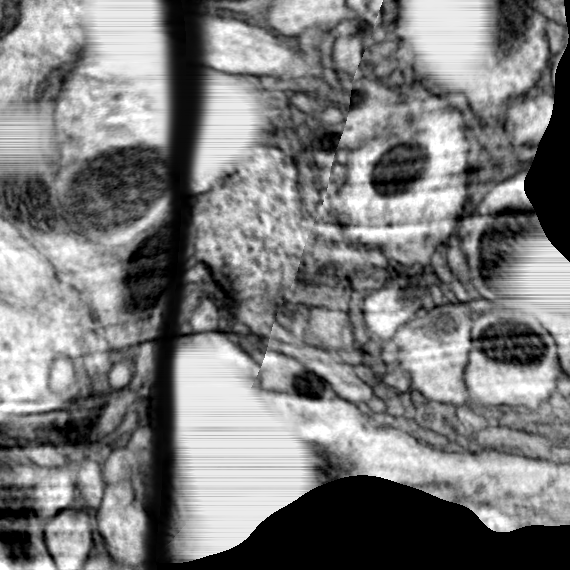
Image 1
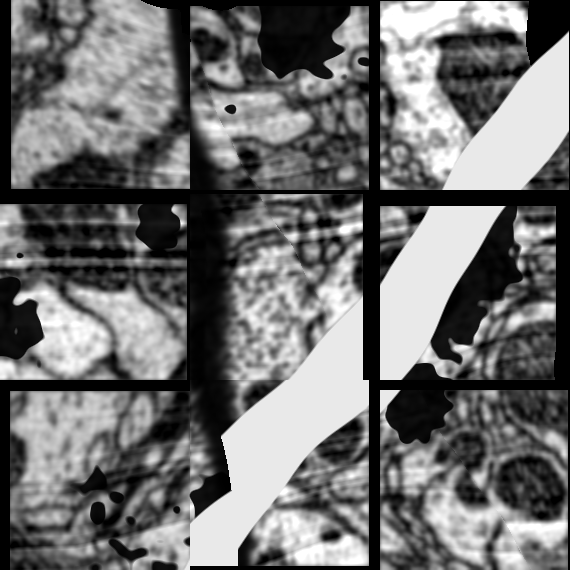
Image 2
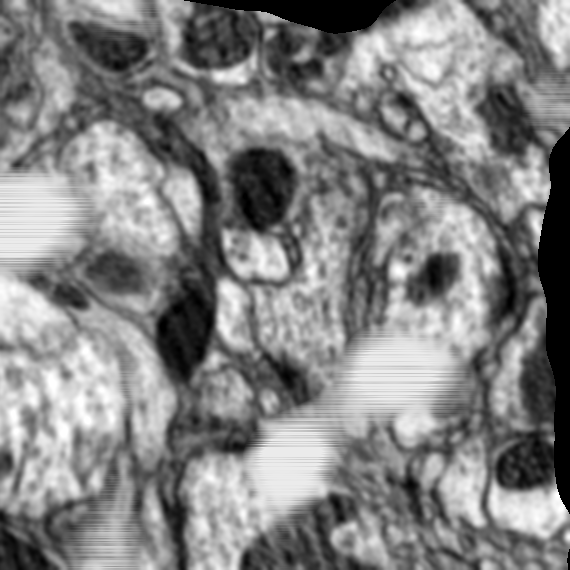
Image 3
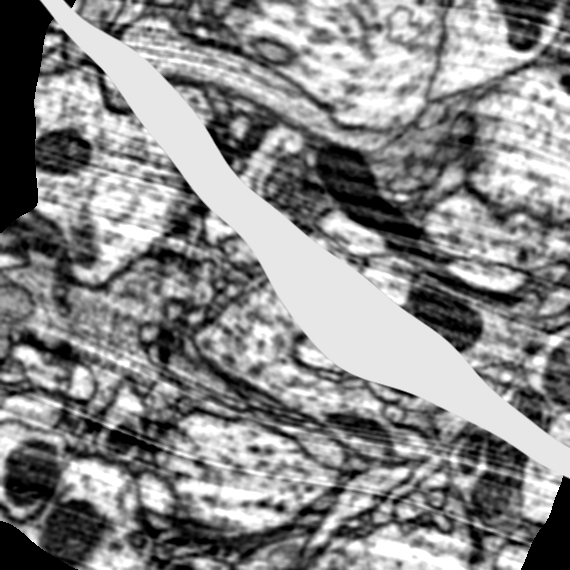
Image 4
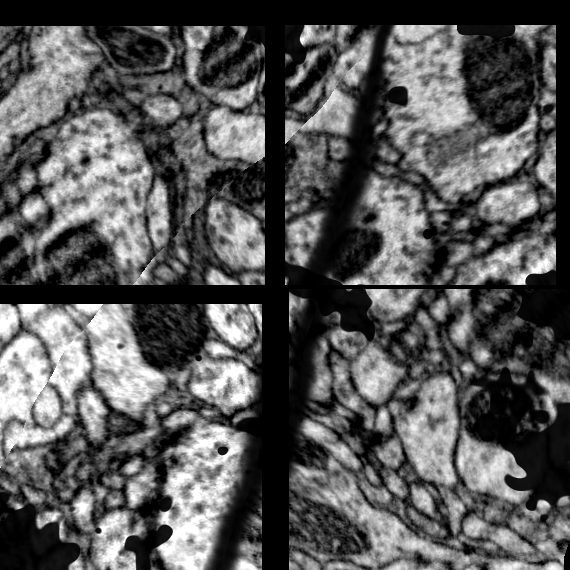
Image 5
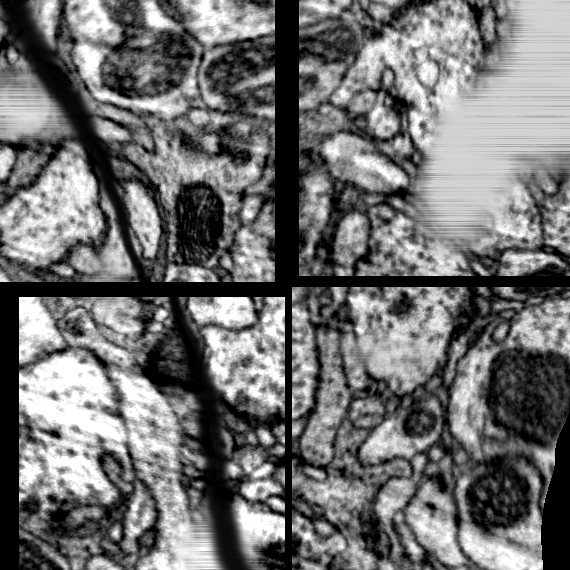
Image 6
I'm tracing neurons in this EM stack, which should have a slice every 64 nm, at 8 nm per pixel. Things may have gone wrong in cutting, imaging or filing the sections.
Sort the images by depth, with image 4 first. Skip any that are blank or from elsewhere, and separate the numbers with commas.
4, 6, 3, 5, 1, 2

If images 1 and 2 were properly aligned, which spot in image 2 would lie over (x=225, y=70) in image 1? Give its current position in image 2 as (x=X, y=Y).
(x=267, y=143)

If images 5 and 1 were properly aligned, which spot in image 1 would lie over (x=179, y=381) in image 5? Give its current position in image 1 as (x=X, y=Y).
(x=156, y=312)

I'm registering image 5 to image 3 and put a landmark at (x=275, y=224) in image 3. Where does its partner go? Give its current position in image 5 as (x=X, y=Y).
(x=255, y=206)

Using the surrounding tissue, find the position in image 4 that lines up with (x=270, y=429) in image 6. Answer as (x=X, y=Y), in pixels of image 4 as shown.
(x=210, y=300)

